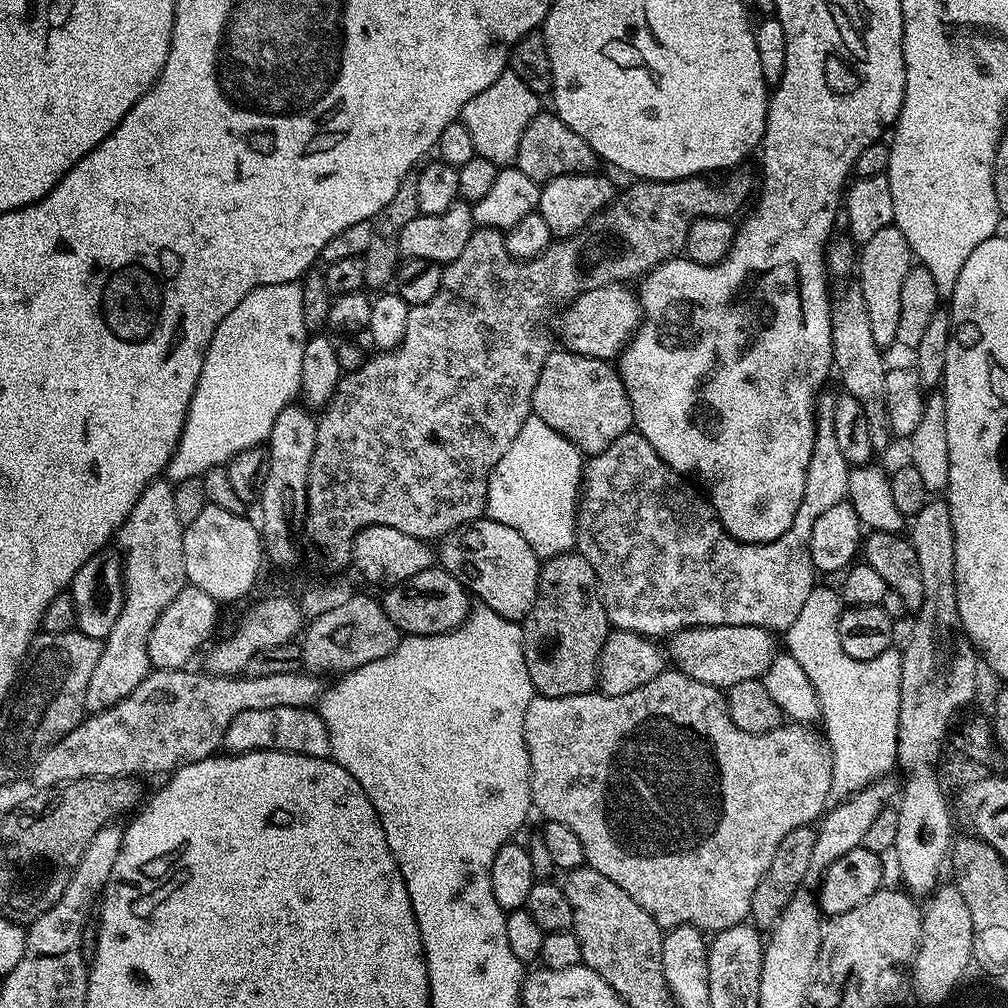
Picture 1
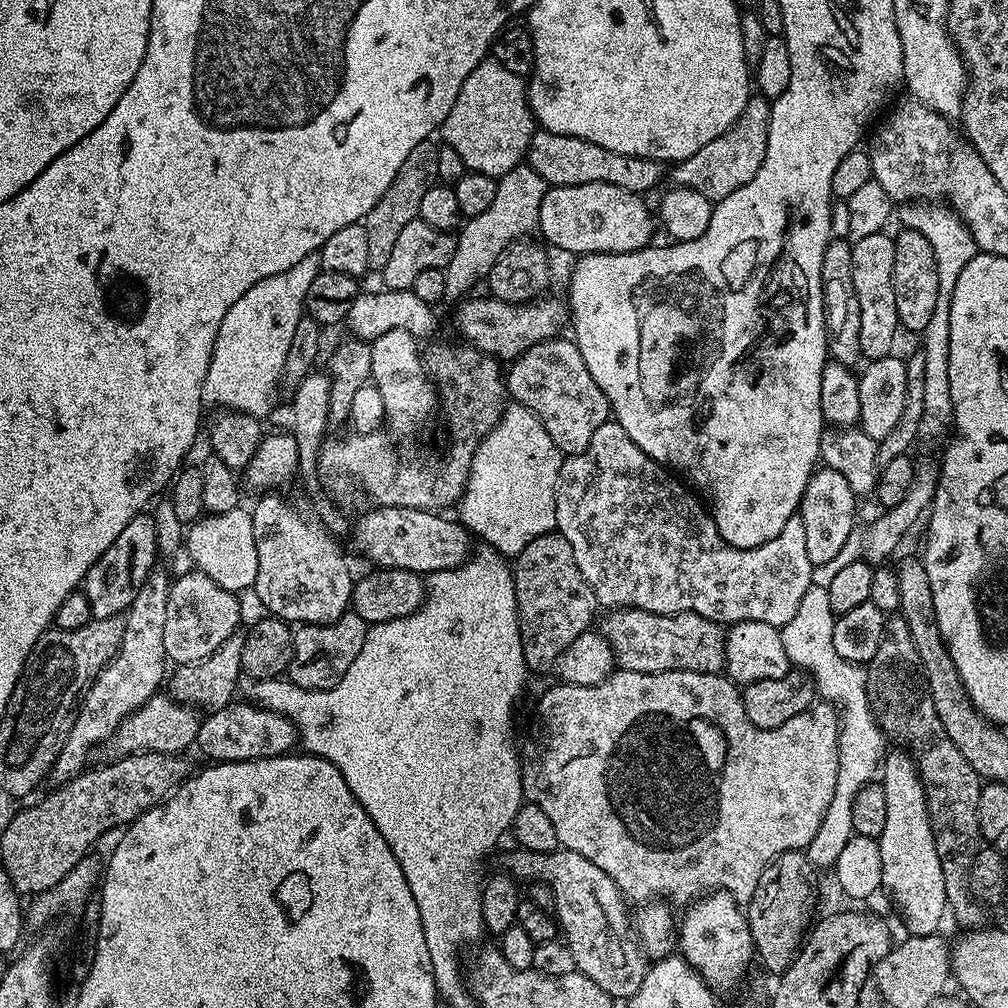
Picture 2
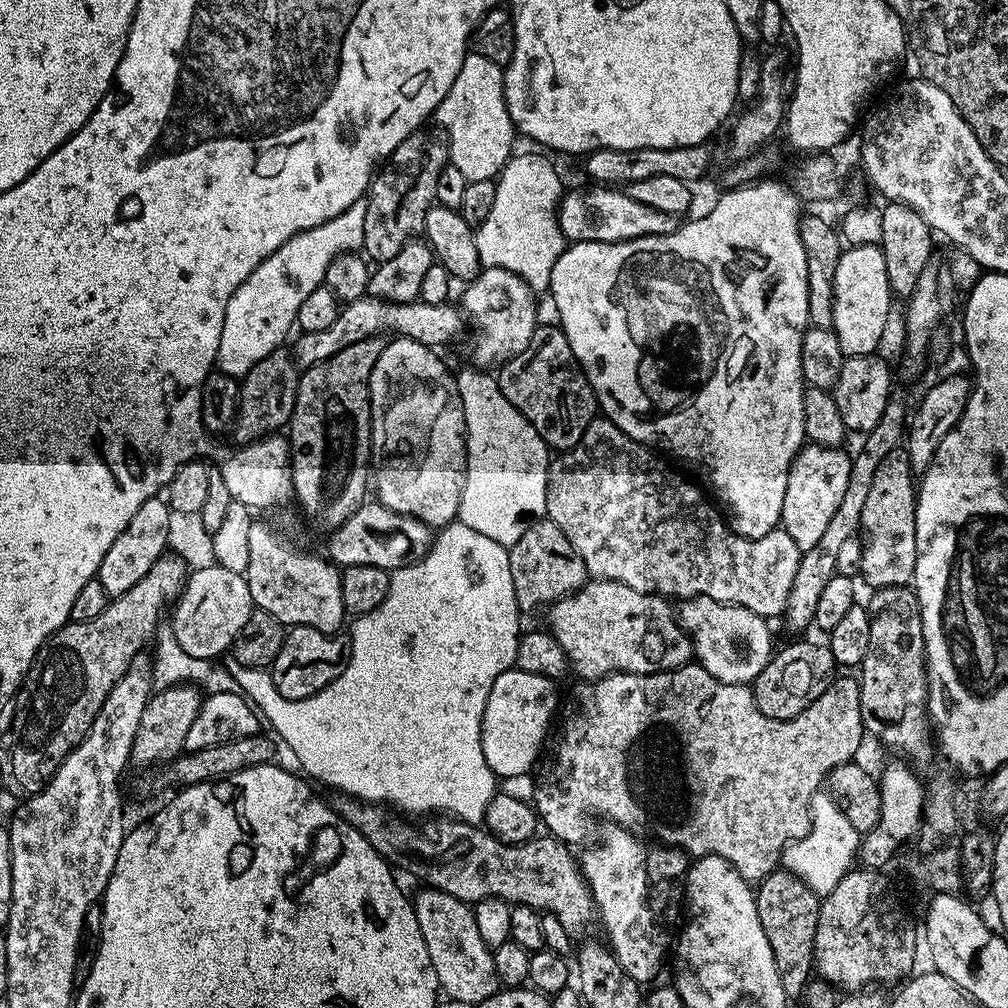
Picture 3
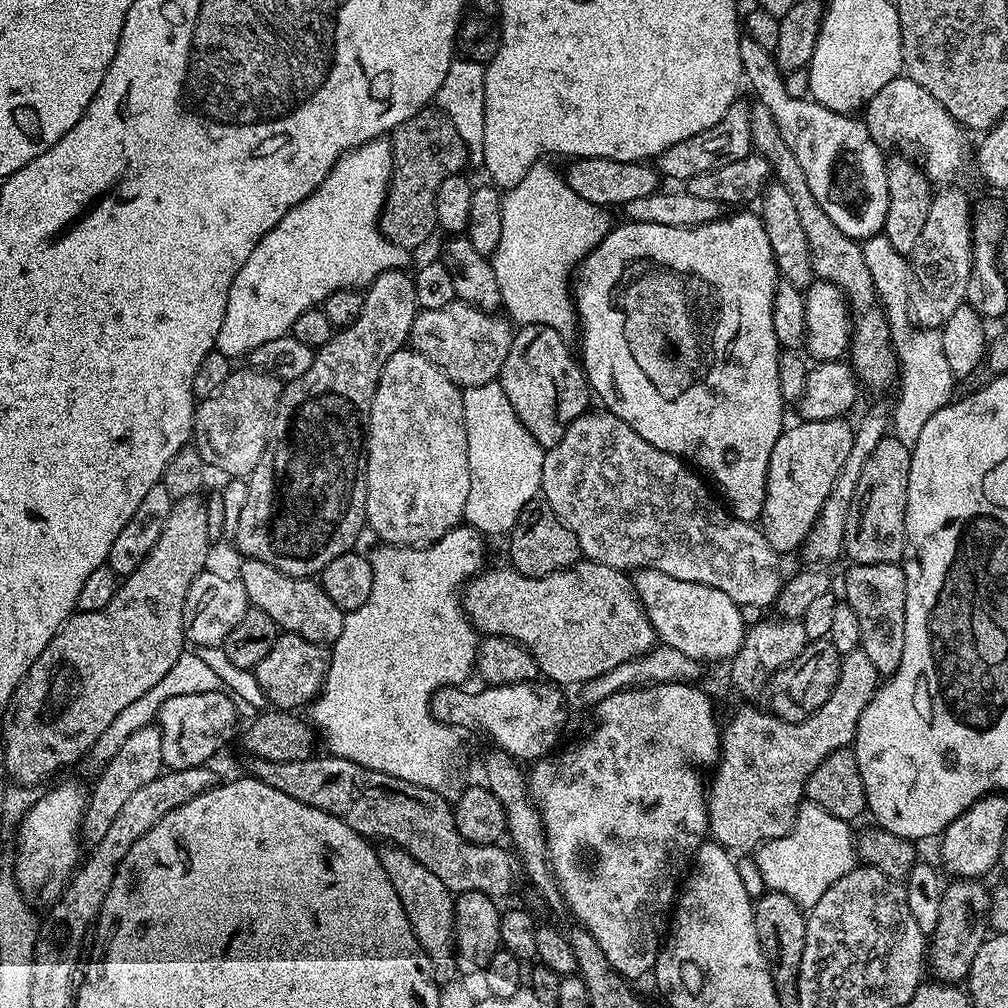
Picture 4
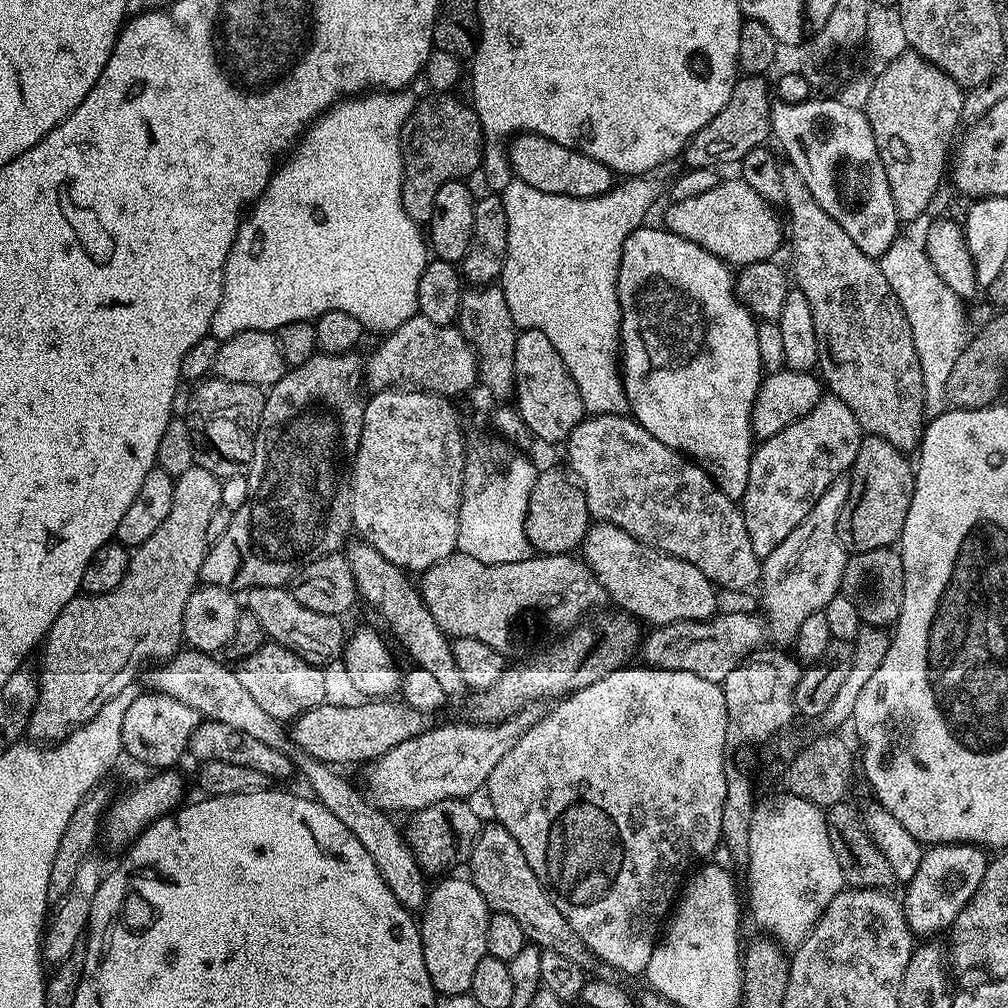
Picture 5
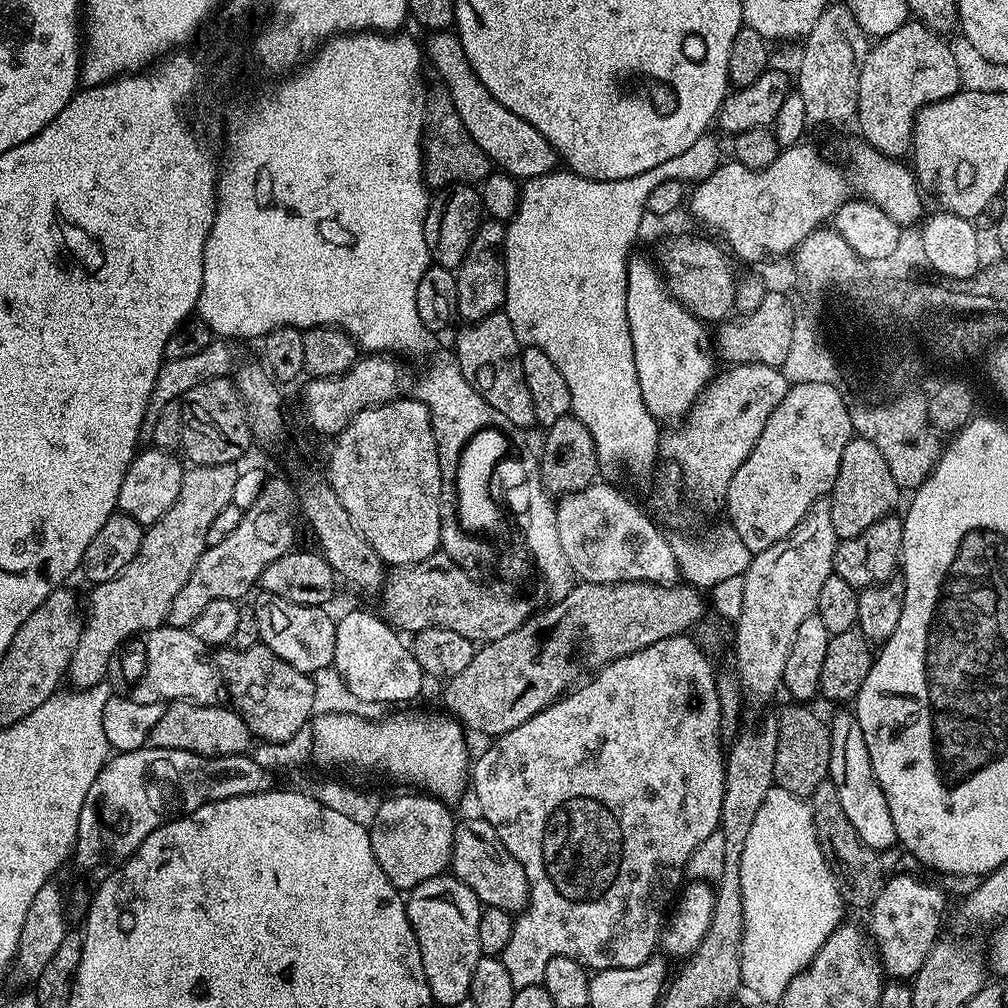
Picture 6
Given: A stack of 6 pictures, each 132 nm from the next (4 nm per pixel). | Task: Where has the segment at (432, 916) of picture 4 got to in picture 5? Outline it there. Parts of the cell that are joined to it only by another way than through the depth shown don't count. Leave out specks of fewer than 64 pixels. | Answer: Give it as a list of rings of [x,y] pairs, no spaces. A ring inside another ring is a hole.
[[[300,754],[295,757],[294,768],[299,775],[301,772],[308,779],[309,786],[316,791],[313,792],[315,799],[319,800],[322,806],[326,806],[326,810],[330,810],[330,814],[334,814],[334,818],[338,818],[338,822],[342,822],[342,826],[346,826],[346,830],[354,834],[366,854],[370,854],[378,874],[397,902],[407,910],[423,909],[426,899],[426,876],[408,847],[401,829],[400,832],[396,829],[396,824],[392,821],[395,819],[389,813],[376,808],[363,791],[356,792],[355,786],[346,777],[339,776],[336,773],[339,771],[333,765],[323,764],[316,758]]]

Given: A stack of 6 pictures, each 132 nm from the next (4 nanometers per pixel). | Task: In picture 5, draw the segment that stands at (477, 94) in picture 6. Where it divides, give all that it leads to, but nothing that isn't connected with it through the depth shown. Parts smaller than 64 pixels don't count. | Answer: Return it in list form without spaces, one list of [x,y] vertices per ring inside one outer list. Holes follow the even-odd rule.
[[[521,132],[509,139],[506,155],[511,175],[517,180],[542,190],[542,194],[562,194],[570,198],[594,198],[612,189],[614,173],[610,166],[602,166],[598,158],[590,158],[581,152],[562,146],[542,134]]]

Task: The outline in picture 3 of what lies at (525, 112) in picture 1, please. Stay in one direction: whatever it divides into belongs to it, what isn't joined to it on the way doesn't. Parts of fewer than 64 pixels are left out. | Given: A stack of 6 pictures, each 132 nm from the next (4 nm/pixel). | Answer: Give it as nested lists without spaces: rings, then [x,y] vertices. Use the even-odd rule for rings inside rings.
[[[470,52],[446,97],[436,107],[434,120],[448,136],[449,161],[458,167],[468,182],[495,179],[505,162],[511,159],[516,139],[505,102],[503,67]]]

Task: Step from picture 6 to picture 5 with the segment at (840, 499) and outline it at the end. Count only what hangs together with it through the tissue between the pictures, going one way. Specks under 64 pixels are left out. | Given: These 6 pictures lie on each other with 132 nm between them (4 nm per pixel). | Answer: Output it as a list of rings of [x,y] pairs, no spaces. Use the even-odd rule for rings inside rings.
[[[865,435],[858,446],[848,481],[850,494],[838,518],[838,535],[845,549],[853,553],[893,547],[904,533],[906,514],[914,494],[914,464],[886,438]]]

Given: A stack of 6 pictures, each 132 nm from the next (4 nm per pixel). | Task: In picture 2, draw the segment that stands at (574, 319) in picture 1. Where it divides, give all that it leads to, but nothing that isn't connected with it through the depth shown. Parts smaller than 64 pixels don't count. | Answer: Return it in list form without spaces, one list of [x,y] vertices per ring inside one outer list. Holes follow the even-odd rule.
[[[487,295],[477,300],[464,298],[456,308],[456,324],[465,341],[487,356],[495,356],[497,361],[511,362],[520,357],[530,346],[538,346],[538,342],[557,339],[560,332],[565,331],[570,320],[567,303],[556,296],[541,295],[529,300],[527,304],[507,304]]]

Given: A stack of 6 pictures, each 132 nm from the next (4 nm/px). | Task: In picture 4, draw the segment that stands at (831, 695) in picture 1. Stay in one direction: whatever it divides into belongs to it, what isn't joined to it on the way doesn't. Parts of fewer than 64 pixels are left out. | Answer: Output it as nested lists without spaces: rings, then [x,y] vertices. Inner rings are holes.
[[[811,802],[801,803],[796,810],[796,822],[792,829],[782,838],[767,840],[766,843],[755,849],[756,868],[760,871],[761,878],[764,879],[763,887],[773,892],[786,894],[786,898],[792,898],[805,910],[813,908],[818,902],[818,898],[822,898],[822,894],[826,894],[826,890],[830,890],[830,886],[834,882],[838,882],[838,878],[850,874],[850,870],[857,867],[858,857],[852,827],[853,825],[849,821],[834,818],[834,814],[830,814],[830,810],[822,810],[822,806]]]

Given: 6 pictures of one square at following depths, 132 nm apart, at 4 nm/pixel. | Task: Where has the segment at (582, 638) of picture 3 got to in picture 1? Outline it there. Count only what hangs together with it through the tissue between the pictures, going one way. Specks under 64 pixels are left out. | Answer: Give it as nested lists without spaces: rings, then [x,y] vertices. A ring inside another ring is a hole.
[[[706,626],[705,628],[683,628],[667,641],[666,652],[677,669],[685,672],[698,682],[706,682],[706,686],[714,686],[721,690],[732,688],[738,682],[759,680],[763,677],[770,662],[778,654],[776,640],[771,631],[758,626]]]

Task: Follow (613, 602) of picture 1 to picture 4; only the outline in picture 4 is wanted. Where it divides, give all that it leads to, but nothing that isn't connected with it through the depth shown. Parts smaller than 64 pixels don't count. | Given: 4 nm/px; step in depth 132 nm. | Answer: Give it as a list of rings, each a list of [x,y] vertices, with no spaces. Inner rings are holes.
[[[589,410],[583,412],[578,418],[574,418],[574,422],[570,422],[566,434],[562,434],[562,442],[558,442],[558,446],[547,449],[542,462],[540,486],[542,498],[550,506],[550,510],[554,510],[554,514],[558,514],[560,521],[571,530],[574,538],[578,538],[581,553],[587,559],[611,568],[621,570],[649,568],[650,570],[658,570],[662,574],[670,574],[670,578],[678,578],[682,582],[698,582],[706,586],[714,586],[714,590],[722,590],[722,594],[730,594],[730,598],[734,598],[734,602],[745,609],[764,608],[767,604],[768,607],[775,605],[776,596],[780,593],[782,583],[782,575],[780,576],[782,556],[781,553],[774,551],[770,542],[766,542],[759,527],[756,524],[742,522],[737,516],[732,515],[731,511],[719,499],[716,501],[708,493],[709,485],[680,457],[670,454],[666,450],[658,450],[658,446],[650,446],[650,442],[646,442],[646,438],[639,436],[629,424],[622,422],[622,418],[618,418],[613,412],[599,411]]]

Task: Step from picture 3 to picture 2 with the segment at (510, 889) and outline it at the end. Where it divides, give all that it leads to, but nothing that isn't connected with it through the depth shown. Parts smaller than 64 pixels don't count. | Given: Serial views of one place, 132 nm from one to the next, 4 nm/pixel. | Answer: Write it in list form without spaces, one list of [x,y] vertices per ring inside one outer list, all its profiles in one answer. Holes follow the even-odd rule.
[[[517,847],[515,851],[511,875],[517,881],[539,882],[554,890],[554,915],[564,943],[570,954],[574,954],[576,971],[586,974],[590,982],[598,982],[598,986],[617,1002],[626,1002],[638,994],[638,986],[642,986],[642,978],[646,978],[650,960],[636,938],[634,920],[620,887],[602,874],[590,858],[582,858],[582,854],[574,854],[568,848],[559,847],[554,852],[527,852]]]

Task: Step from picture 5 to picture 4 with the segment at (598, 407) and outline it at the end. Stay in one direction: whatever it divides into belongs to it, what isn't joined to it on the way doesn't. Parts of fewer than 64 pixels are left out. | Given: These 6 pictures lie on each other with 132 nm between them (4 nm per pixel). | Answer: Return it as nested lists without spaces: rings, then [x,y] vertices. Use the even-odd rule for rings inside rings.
[[[548,164],[530,166],[526,178],[503,193],[502,242],[490,259],[507,319],[518,326],[550,326],[568,338],[578,328],[570,281],[579,264],[612,231],[614,220],[605,209],[578,198],[567,179]]]

